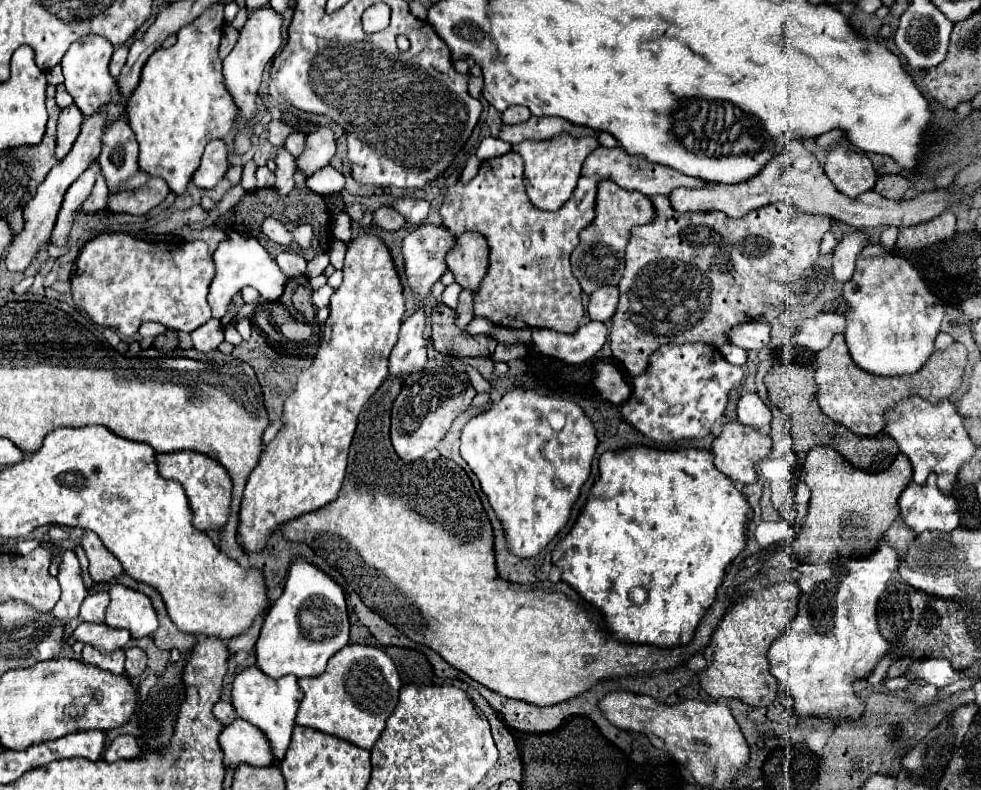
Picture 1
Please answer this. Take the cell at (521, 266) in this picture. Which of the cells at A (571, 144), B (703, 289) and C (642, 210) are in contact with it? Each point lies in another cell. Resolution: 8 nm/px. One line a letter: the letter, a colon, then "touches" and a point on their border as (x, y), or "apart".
A: touches (527, 194)
B: touches (660, 194)
C: touches (593, 218)

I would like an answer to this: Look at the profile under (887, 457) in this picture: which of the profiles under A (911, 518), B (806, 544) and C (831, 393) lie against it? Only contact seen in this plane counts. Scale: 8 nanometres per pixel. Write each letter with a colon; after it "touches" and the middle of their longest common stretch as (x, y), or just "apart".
A: apart
B: touches (849, 461)
C: touches (831, 418)

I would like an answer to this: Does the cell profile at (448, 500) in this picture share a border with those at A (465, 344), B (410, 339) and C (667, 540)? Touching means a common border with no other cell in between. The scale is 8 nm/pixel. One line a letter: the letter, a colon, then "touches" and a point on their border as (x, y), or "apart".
A: apart
B: touches (397, 377)
C: touches (640, 643)

